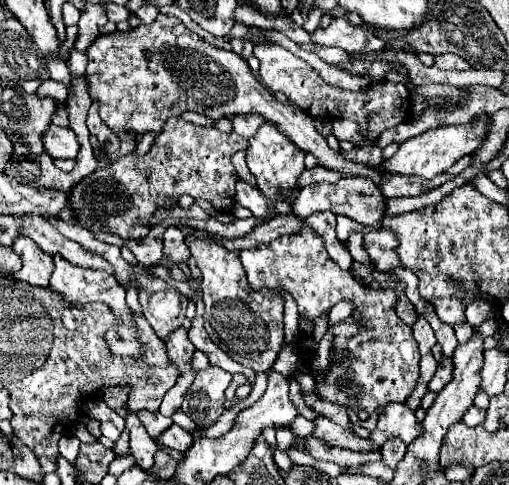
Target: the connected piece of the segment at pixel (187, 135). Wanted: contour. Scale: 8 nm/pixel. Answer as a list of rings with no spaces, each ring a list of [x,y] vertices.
[[[171,117],[163,131],[157,135],[153,147],[143,155],[127,155],[119,161],[113,161],[105,169],[97,169],[95,173],[83,177],[79,183],[71,187],[69,207],[75,213],[75,219],[89,229],[91,233],[113,233],[123,239],[141,239],[151,231],[151,219],[157,209],[171,209],[179,203],[181,195],[191,197],[213,197],[213,209],[217,213],[231,213],[235,207],[235,183],[237,173],[231,163],[231,155],[239,151],[239,135],[235,131],[221,133],[219,129],[205,129],[193,123],[187,123],[181,117]]]

